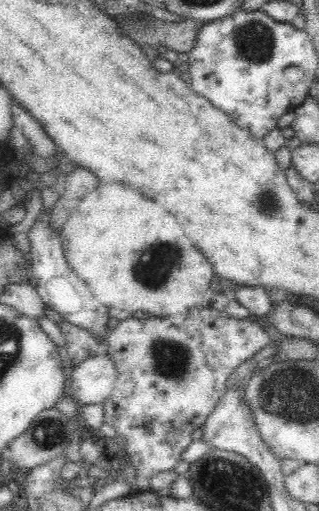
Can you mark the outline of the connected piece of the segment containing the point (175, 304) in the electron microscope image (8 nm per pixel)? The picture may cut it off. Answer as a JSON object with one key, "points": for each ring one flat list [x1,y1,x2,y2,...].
{"points":[[99,182,97,188,79,198,77,208,60,228,60,236,68,266,107,308,139,316,169,318,187,314,193,308,208,307,211,302,215,274,209,260,186,236,176,218,131,186,119,188,115,182]]}

